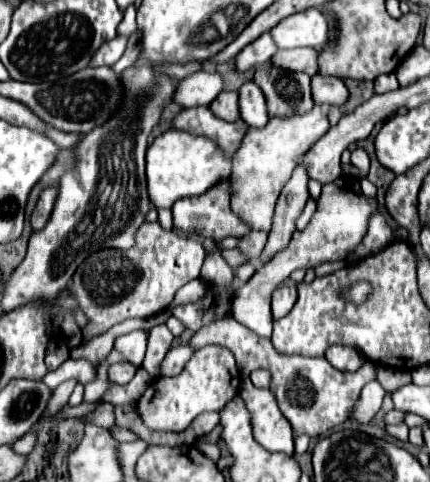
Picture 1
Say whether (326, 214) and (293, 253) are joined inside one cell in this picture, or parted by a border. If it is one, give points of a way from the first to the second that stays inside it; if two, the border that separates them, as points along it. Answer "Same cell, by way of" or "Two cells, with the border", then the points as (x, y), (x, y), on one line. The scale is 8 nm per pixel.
Same cell, by way of (293, 252)

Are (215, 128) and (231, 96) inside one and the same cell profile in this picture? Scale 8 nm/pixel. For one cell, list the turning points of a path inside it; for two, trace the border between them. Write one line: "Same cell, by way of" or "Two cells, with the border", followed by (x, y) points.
Two cells, with the border (209, 106), (209, 109), (211, 109), (213, 115), (216, 115), (219, 119), (224, 119), (228, 122), (233, 122), (237, 121), (237, 119), (240, 118)

